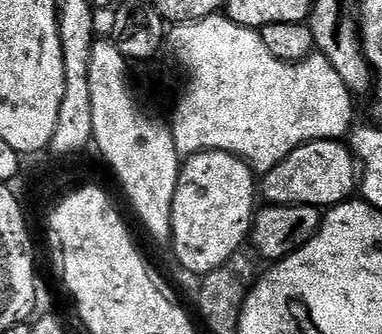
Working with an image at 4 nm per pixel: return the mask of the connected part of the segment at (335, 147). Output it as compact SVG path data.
M330 138L300 146L290 152L282 164L270 168L270 172L262 178L262 198L269 206L306 204L331 208L339 202L349 201L357 190L358 163L355 154L343 141Z

